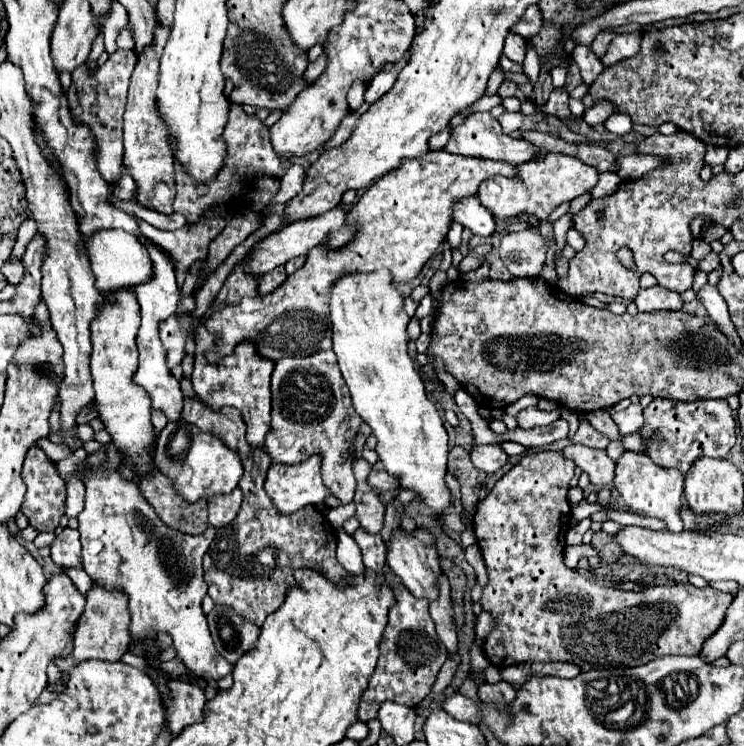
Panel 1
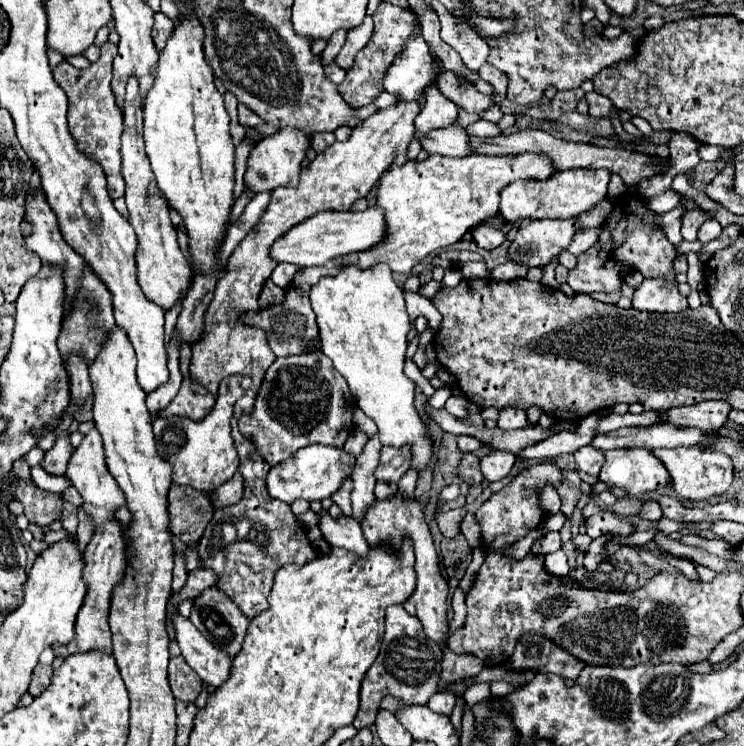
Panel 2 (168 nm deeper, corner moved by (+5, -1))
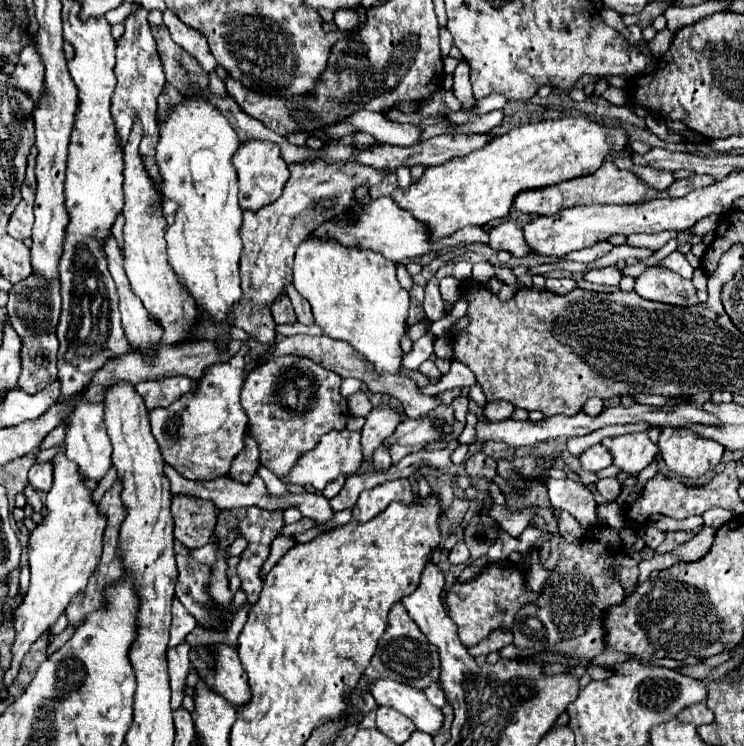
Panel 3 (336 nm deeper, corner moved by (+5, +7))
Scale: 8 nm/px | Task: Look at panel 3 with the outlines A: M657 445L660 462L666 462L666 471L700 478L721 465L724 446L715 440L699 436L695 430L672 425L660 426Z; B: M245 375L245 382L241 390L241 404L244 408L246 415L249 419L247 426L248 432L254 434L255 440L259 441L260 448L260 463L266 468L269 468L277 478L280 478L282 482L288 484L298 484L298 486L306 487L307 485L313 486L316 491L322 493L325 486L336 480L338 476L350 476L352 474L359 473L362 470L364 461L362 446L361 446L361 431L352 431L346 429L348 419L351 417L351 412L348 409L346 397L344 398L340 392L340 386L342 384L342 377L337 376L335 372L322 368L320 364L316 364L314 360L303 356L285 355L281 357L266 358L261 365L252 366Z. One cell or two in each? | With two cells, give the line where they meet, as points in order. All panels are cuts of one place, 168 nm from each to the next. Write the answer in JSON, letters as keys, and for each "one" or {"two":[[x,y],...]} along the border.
{"A":"one","B":{"two":[[345,429],[334,429],[325,433],[281,479]]}}

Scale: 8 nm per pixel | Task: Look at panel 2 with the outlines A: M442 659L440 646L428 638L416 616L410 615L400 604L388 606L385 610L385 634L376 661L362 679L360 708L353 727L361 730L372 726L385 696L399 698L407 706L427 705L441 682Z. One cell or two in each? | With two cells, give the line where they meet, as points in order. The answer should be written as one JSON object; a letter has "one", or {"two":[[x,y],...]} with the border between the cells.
{"A":"one"}

